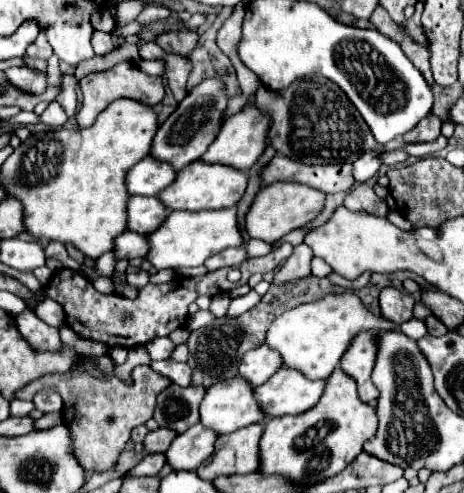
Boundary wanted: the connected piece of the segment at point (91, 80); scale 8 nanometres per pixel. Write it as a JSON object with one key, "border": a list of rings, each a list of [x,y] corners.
{"border":[[[128,61],[126,63],[118,63],[118,65],[114,65],[108,71],[86,75],[84,79],[80,79],[80,87],[82,87],[82,97],[84,99],[82,99],[82,107],[80,107],[78,115],[76,115],[76,123],[82,129],[90,127],[96,121],[96,117],[116,99],[128,97],[128,99],[140,101],[144,105],[158,105],[164,99],[162,79],[160,77],[150,77],[150,75],[142,73],[134,63],[128,63]]]}

